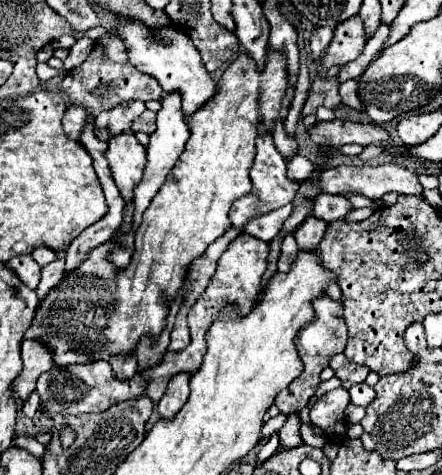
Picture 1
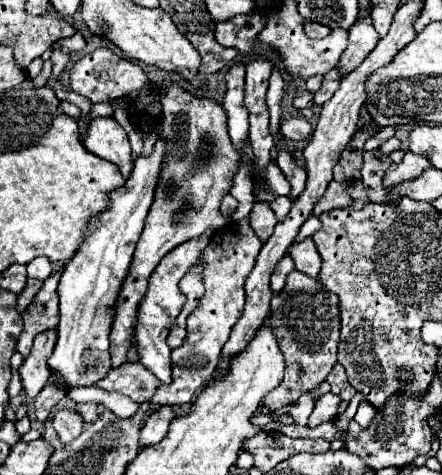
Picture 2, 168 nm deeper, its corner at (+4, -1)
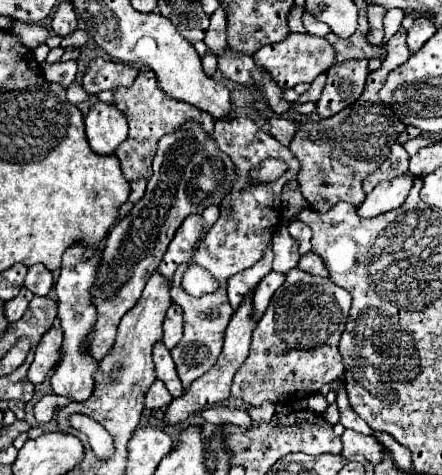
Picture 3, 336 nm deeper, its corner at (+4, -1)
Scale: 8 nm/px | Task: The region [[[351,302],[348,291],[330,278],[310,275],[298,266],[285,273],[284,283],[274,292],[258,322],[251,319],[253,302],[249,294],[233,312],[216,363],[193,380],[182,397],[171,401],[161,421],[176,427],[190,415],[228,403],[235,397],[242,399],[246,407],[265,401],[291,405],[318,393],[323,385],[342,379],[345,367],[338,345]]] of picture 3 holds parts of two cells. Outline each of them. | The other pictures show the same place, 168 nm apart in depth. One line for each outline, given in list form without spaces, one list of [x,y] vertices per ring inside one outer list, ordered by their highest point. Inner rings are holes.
[[[298,266],[287,271],[284,283],[274,292],[264,316],[253,327],[249,355],[234,376],[231,399],[242,399],[246,407],[259,406],[265,401],[291,405],[318,393],[323,385],[342,379],[345,367],[338,345],[351,302],[352,296],[348,291],[335,285],[330,278],[310,275]]]
[[[249,294],[240,304],[240,307],[236,312],[233,312],[232,320],[228,324],[227,331],[225,331],[224,344],[221,348],[221,353],[216,363],[213,363],[213,367],[210,367],[208,371],[205,371],[204,375],[200,378],[193,380],[189,384],[188,389],[185,390],[184,395],[180,398],[174,398],[171,401],[170,406],[165,409],[163,416],[163,423],[172,427],[176,427],[183,421],[186,421],[190,415],[198,413],[212,407],[228,403],[231,399],[231,386],[233,383],[236,372],[248,358],[249,350],[251,346],[251,337],[253,327],[256,327],[257,322],[251,319],[251,313],[253,310],[252,294]]]

